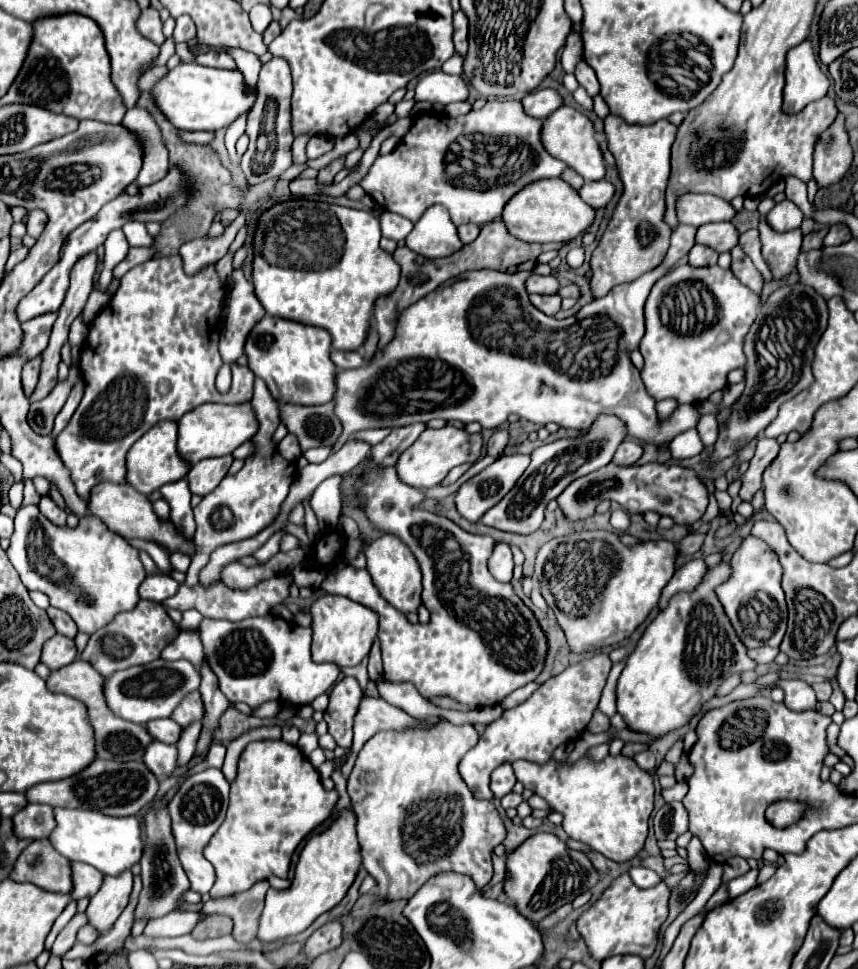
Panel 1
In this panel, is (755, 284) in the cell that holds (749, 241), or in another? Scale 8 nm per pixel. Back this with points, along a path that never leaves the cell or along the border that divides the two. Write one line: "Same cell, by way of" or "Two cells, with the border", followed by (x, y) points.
Two cells, with the border (738, 245), (752, 259), (754, 266), (762, 273), (765, 280)

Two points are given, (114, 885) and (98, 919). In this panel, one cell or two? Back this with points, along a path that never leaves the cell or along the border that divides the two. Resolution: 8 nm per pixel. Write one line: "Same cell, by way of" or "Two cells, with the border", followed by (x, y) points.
Same cell, by way of (99, 909)

